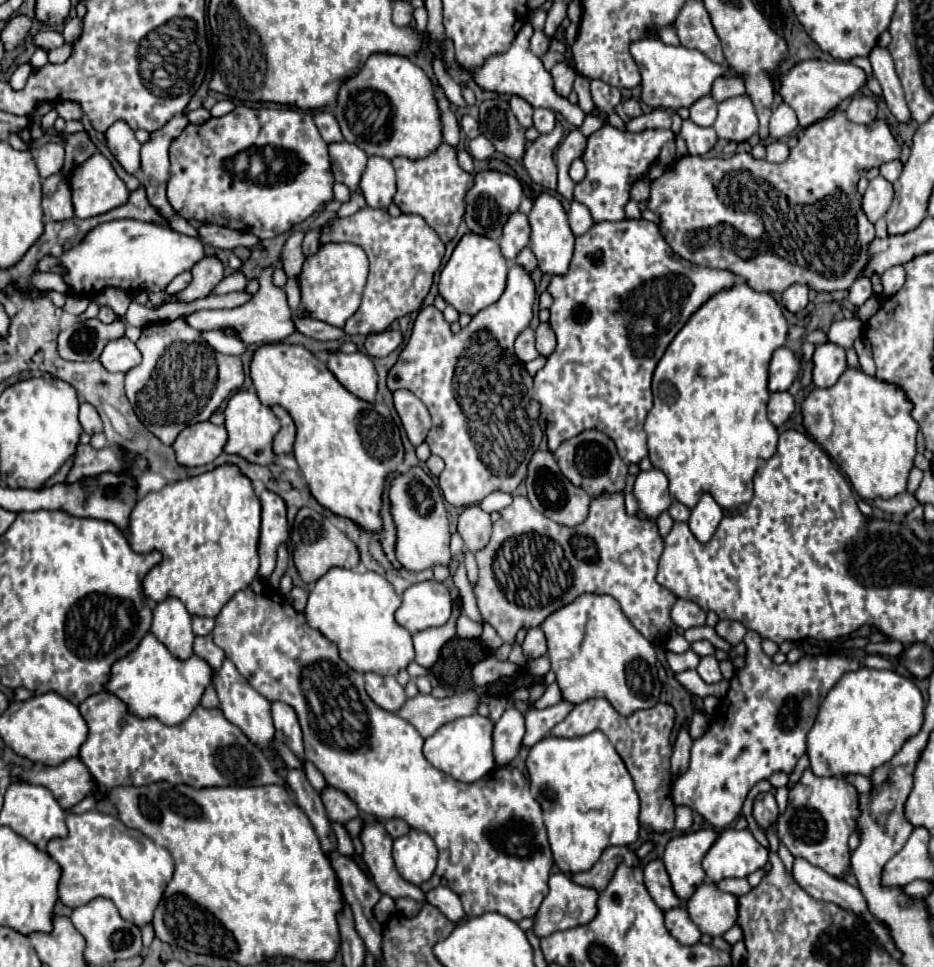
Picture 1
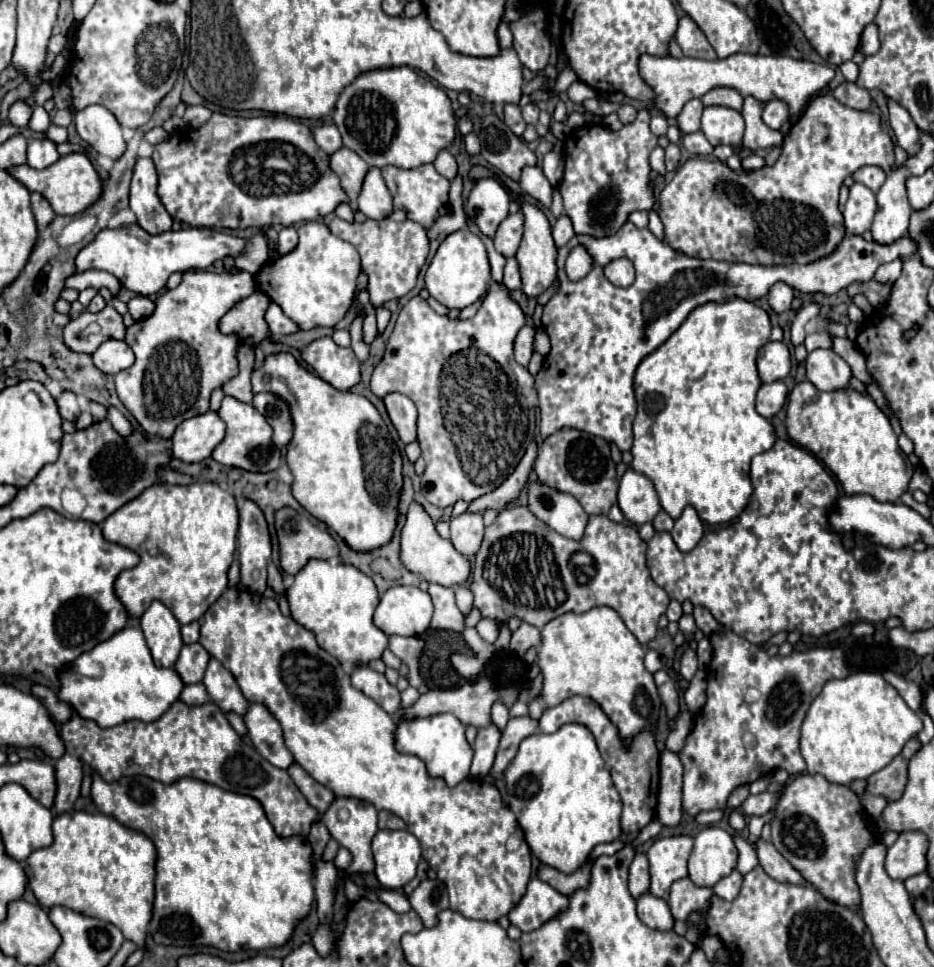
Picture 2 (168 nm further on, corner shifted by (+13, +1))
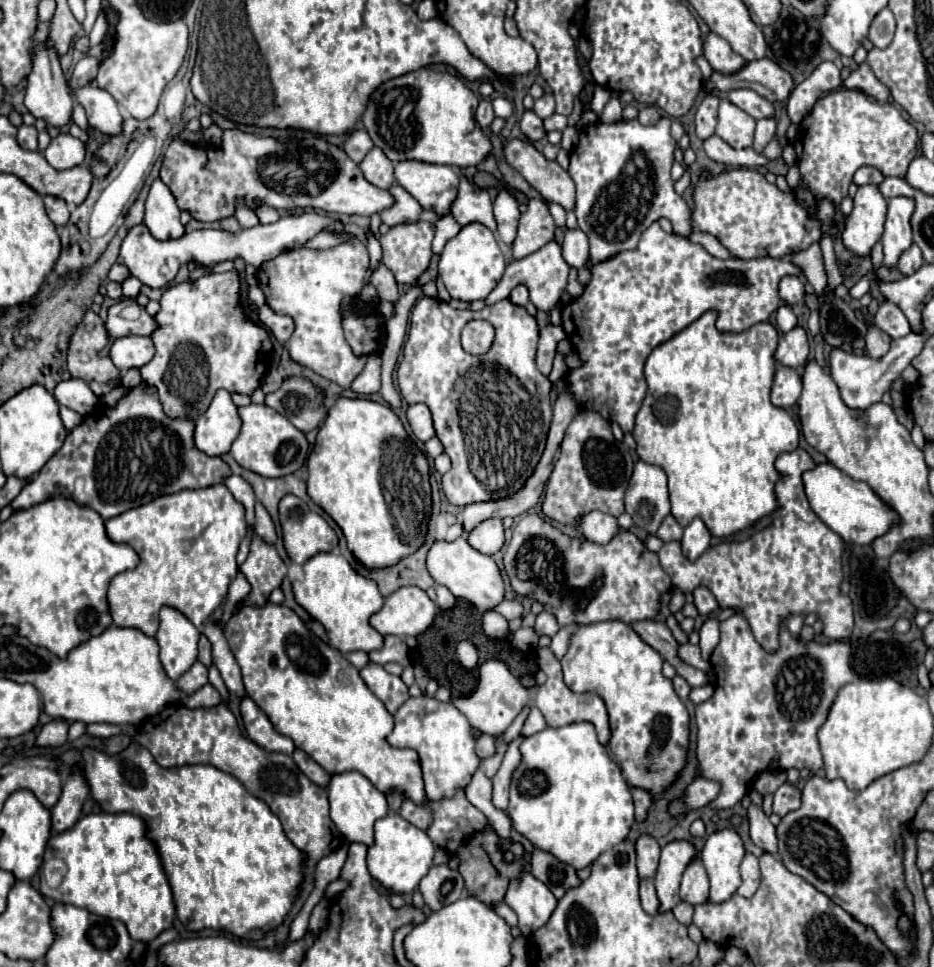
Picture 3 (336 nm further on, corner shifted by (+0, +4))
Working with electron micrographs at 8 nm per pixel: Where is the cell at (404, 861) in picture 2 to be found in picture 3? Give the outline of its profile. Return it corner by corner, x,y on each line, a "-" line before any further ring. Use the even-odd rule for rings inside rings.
390,812
388,816
384,816
376,822
374,846
368,848
368,870
370,870
372,878
378,880
382,886
386,886
398,894
416,890
420,880
430,870
432,858
434,858
434,844
424,830
414,828
410,822
406,822
396,812

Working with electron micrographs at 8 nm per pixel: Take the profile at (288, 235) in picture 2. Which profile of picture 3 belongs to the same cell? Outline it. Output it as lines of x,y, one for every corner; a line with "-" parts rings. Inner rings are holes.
304,212
304,214
282,216
274,224
258,224
254,228
242,230
240,234
232,234
232,232
216,230
216,228
202,228
202,230
192,230
190,234
186,232
184,236
176,240
156,240
146,228
146,224
138,224
124,238
120,254
118,254
118,264
124,264
130,270
130,274
136,276
146,286
166,288
178,274
180,266
188,264
190,260
194,260
200,266
216,266
218,262
236,260
240,256
246,264
260,268
266,260
276,258
284,250
298,248
300,244
304,244
308,238
312,238
320,230
336,232
336,230
342,230
342,224
330,218
324,218
320,214
314,214
314,212

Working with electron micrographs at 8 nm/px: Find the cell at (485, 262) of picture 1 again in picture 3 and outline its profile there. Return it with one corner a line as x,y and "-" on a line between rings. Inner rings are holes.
468,224
444,246
438,262
438,276
442,278
452,298
474,302
484,300
494,290
504,274
504,266
506,264
494,234
484,224

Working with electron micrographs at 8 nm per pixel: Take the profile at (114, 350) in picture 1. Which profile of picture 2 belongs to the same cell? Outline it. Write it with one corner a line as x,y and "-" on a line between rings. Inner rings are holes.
109,339
93,353
93,363
107,375
117,375
119,371
135,363
135,353
125,341

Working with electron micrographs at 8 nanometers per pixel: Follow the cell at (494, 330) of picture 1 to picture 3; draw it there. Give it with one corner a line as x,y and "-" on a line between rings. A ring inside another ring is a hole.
422,296
416,302
410,318
408,346
404,342
402,362
398,364
398,386
404,402
408,404
424,402
432,412
436,436
442,442
444,452
452,460
452,468
442,476
444,496
450,504
468,506
474,502
500,500
512,496
516,490
522,488
526,478
534,472
534,466
538,464
546,444
548,426
552,422
552,406
550,406
552,382
546,376
542,376
536,368
534,362
536,342
538,342
536,318
528,314
524,306
518,308
516,304
510,304
508,298
496,302
494,306
486,306
480,312
454,310
446,302
430,296
-
470,320
486,320
494,326
494,334
496,334
494,344
490,346
488,354
482,354
482,358
464,352
460,346
460,332
464,324
-
482,362
490,364
492,370
506,368
506,372
512,374
510,382
520,382
520,384
504,384
502,378
498,378
498,370
494,372
494,376
490,374
484,376
-
488,378
492,378
492,384
486,382
-
446,386
448,386
448,400
446,400

